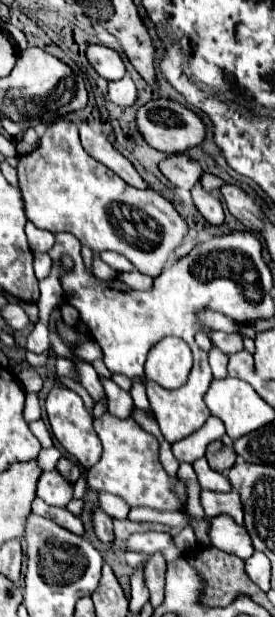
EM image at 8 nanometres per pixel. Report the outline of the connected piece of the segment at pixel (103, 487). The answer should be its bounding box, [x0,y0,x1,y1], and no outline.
[89,413,187,511]

